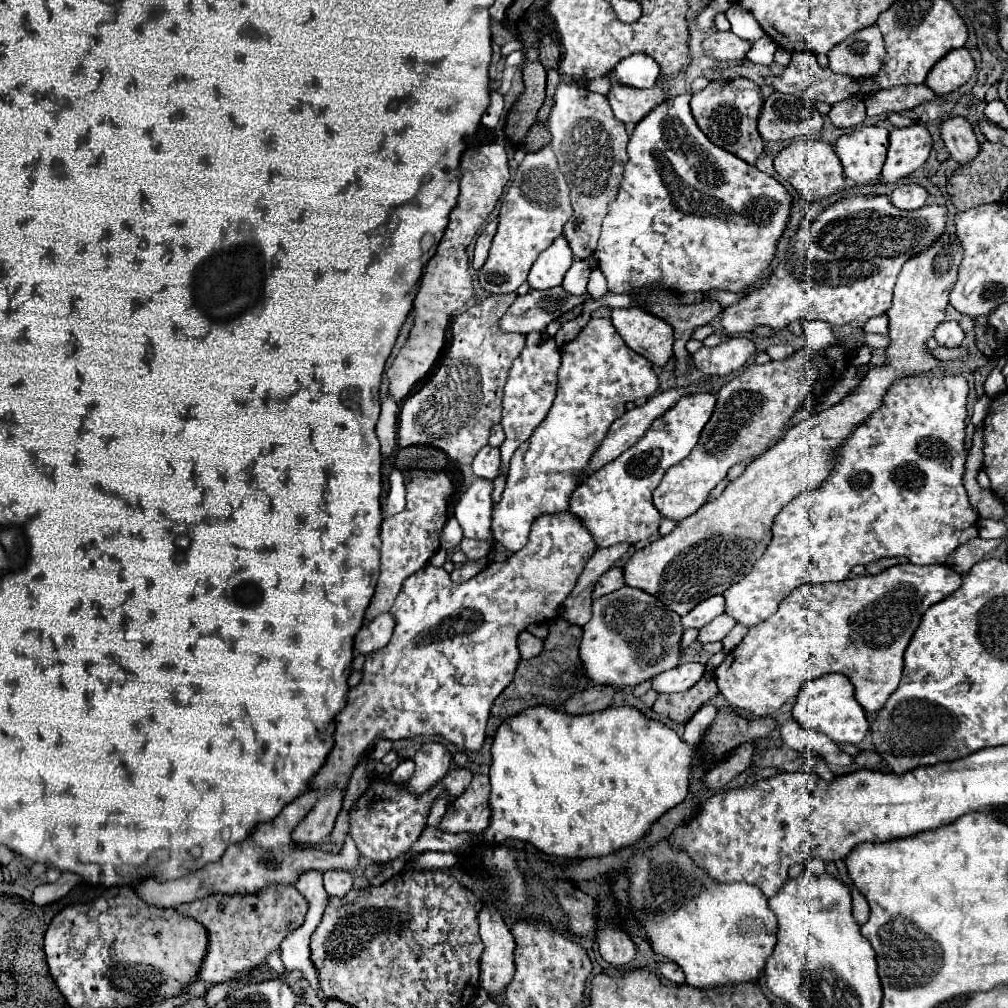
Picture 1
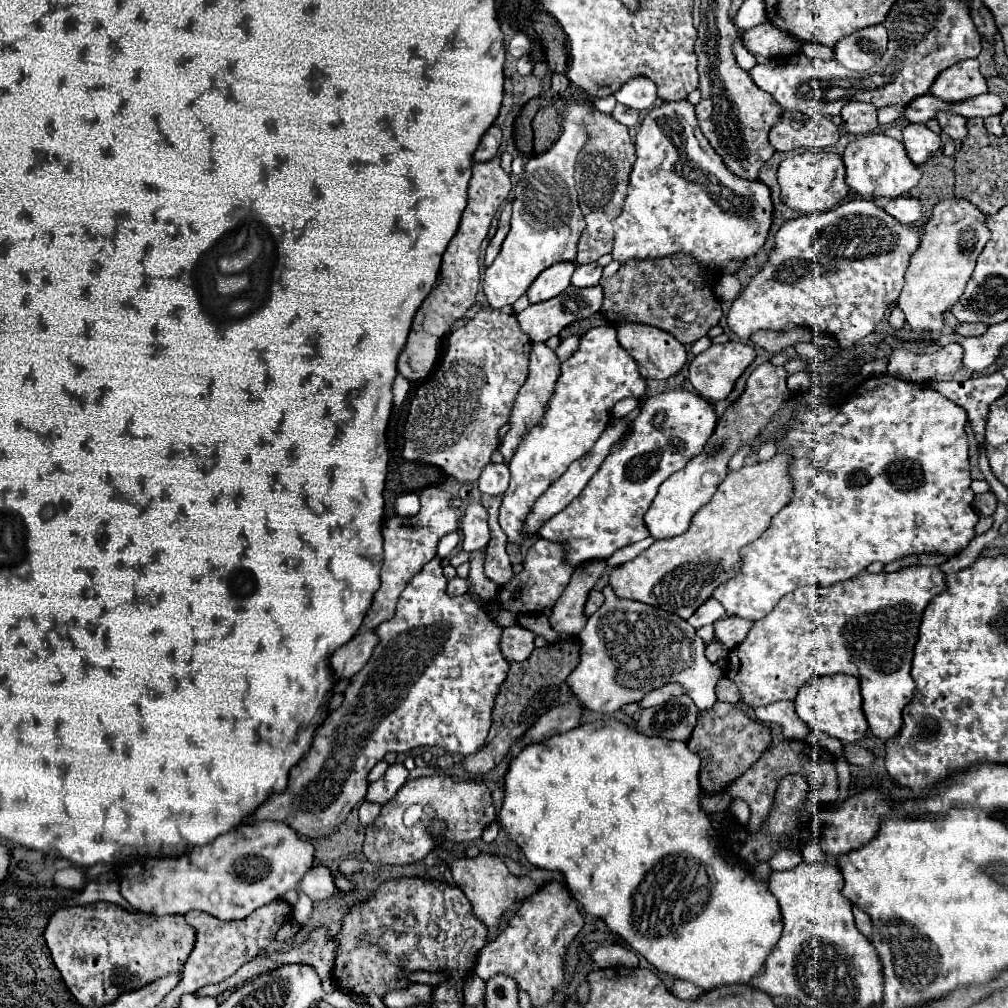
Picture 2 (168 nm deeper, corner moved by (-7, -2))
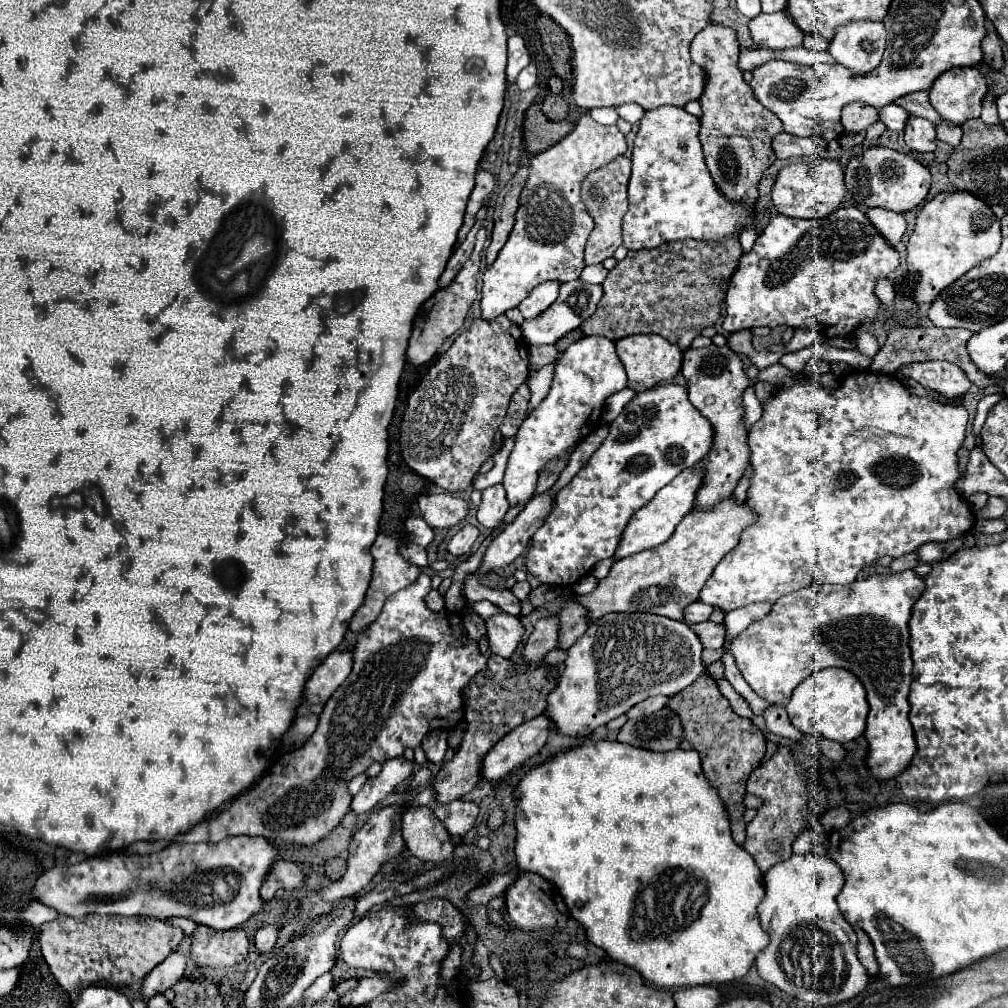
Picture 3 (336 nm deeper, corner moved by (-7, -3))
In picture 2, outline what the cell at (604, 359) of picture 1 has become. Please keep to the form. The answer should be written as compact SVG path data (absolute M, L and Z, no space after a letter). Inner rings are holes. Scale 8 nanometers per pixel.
M599 326L581 336L579 348L561 364L549 406L539 420L519 442L511 462L511 482L499 508L499 524L507 538L521 546L525 542L521 528L523 518L531 512L535 498L559 478L571 462L587 454L609 422L609 412L615 402L623 398L641 398L645 394L645 380L641 378L633 358L619 346L615 328Z

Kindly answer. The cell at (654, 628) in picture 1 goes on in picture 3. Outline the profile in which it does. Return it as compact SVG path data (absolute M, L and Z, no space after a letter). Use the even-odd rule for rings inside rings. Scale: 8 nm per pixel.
M611 613L603 619L591 621L585 635L569 647L565 659L565 671L559 679L557 689L547 697L547 713L555 721L561 733L565 735L589 735L595 727L607 725L611 719L627 713L633 705L641 703L653 695L677 695L685 691L705 673L705 665L701 661L701 641L689 629L689 625L681 621L673 621L669 617L659 617L653 613Z

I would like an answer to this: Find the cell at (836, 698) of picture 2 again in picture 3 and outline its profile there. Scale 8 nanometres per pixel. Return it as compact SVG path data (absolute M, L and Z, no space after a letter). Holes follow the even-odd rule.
M821 669L799 683L787 705L787 713L791 723L803 733L823 735L837 743L847 743L863 735L869 705L865 699L865 687L855 675L843 669Z

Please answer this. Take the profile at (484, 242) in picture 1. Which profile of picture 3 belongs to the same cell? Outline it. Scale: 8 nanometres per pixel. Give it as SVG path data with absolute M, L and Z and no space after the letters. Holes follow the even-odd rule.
M521 167L513 179L501 189L499 197L497 197L497 203L495 203L495 229L493 229L493 237L491 237L491 245L487 247L487 265L491 265L495 259L497 259L497 253L503 249L511 229L513 229L513 223L515 223L515 213L517 213L517 199L519 199L519 193L521 193L521 187L527 179L527 167Z

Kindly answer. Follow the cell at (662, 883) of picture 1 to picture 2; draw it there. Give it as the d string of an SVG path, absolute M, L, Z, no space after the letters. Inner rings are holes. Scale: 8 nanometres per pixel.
M605 720L595 724L585 724L573 728L567 734L557 734L541 744L531 744L523 748L509 766L505 776L505 798L501 808L501 826L507 836L521 848L525 860L541 870L561 872L573 898L585 908L587 914L601 918L611 932L621 936L633 950L637 950L647 962L651 962L659 972L669 974L677 980L693 982L705 990L713 990L723 984L749 984L751 978L763 968L769 950L775 946L781 934L781 914L775 896L767 890L759 878L747 870L747 864L739 858L729 858L717 846L717 832L713 830L705 810L699 802L699 756L687 750L683 742L663 742L661 738L647 738L627 724L617 720Z

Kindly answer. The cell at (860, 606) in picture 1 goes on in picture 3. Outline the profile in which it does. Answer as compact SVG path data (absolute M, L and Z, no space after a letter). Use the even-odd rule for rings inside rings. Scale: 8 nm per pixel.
M915 571L903 573L879 573L865 579L857 579L847 585L811 585L807 589L795 591L779 599L771 607L771 611L749 629L745 629L733 643L731 651L737 661L737 667L751 689L765 701L787 705L791 699L791 691L805 681L811 673L827 669L827 667L841 667L851 671L859 677L865 685L867 701L869 701L869 715L867 715L867 729L865 737L869 741L869 757L867 765L871 773L885 781L893 779L915 755L915 739L913 727L909 723L909 689L913 683L911 677L911 651L909 651L909 619L913 605L925 591L925 577L917 575Z

